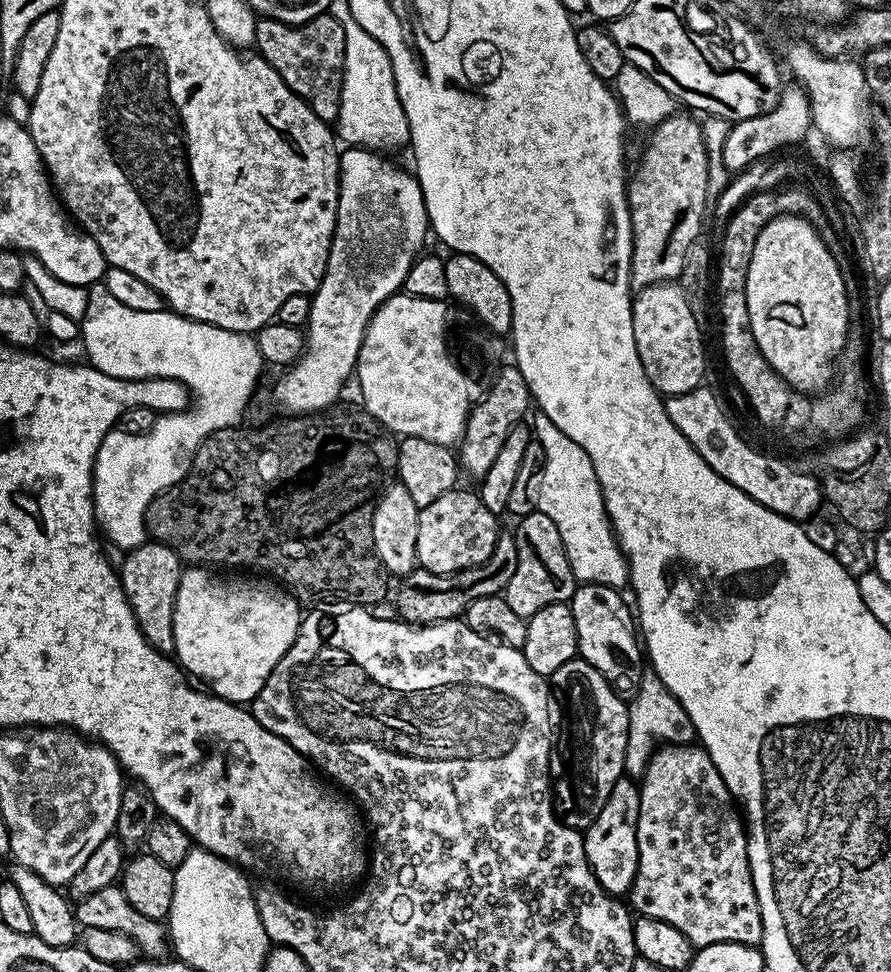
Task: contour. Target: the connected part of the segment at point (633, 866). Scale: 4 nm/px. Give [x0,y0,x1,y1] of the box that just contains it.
[583,778,640,898]

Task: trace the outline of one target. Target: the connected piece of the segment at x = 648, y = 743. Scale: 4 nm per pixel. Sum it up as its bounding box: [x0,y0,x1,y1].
[624,670,696,778]

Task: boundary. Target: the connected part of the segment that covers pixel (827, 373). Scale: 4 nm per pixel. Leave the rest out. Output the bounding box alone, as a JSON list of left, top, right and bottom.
[742,214,848,393]

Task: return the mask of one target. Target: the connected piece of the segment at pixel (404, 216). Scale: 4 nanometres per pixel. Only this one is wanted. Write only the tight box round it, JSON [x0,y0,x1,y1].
[272,146,430,414]

